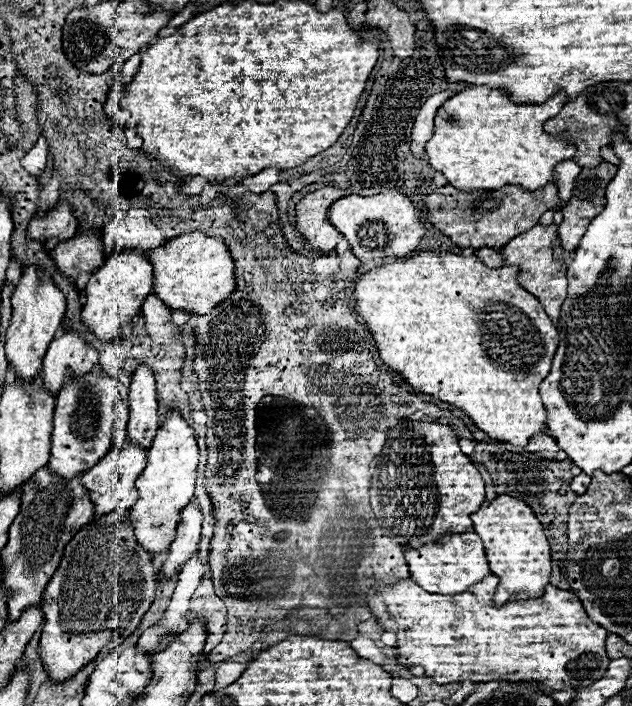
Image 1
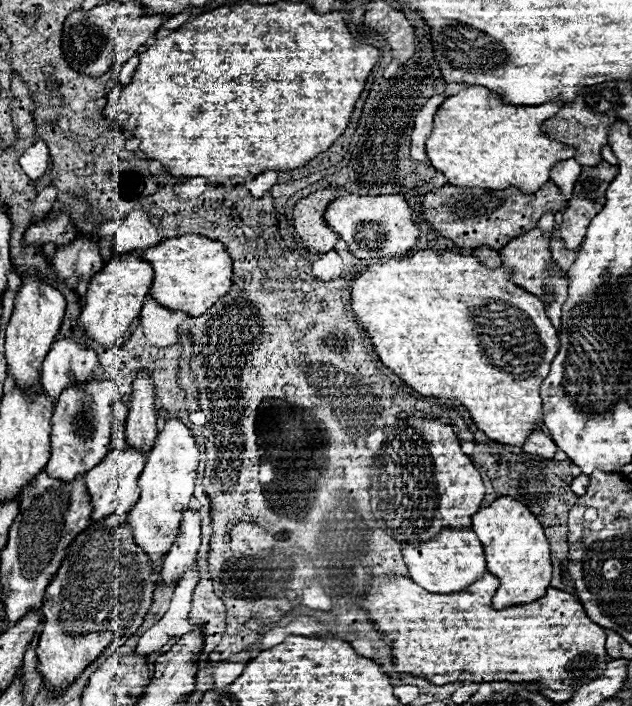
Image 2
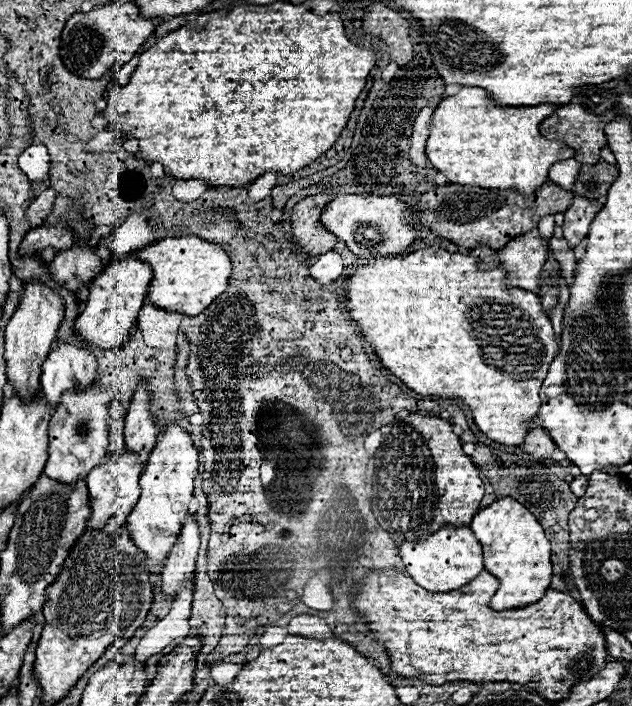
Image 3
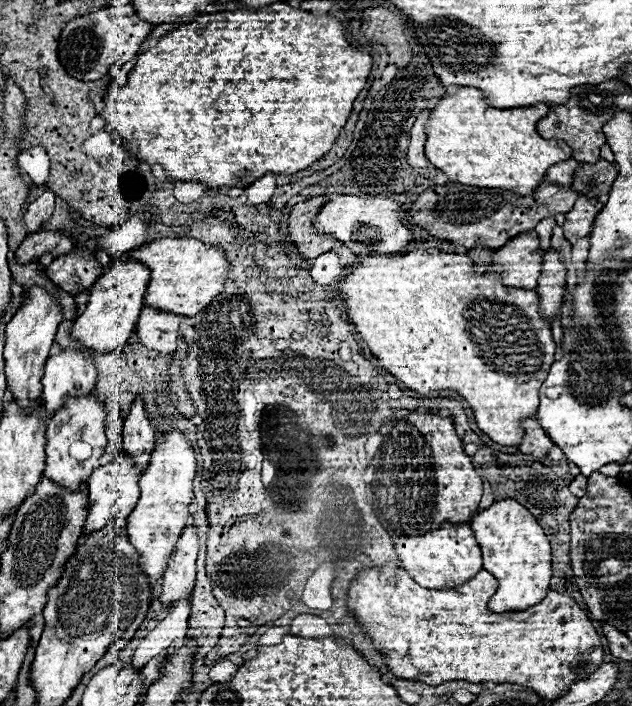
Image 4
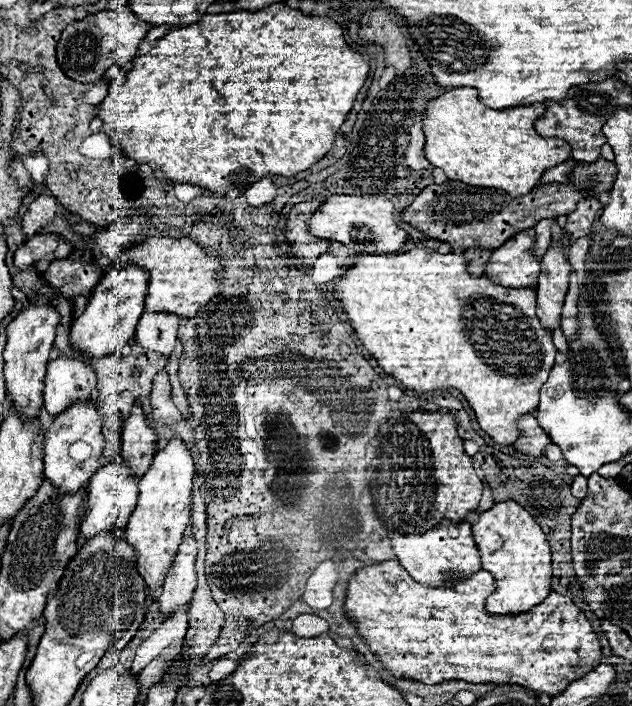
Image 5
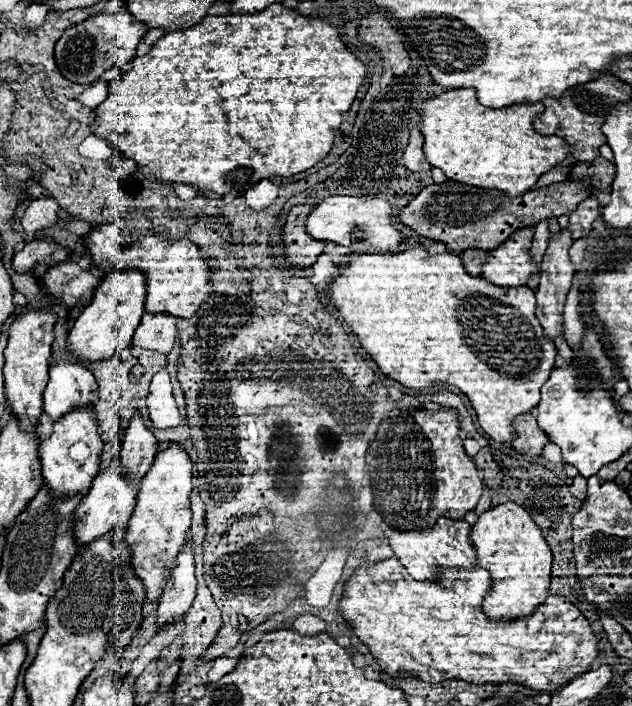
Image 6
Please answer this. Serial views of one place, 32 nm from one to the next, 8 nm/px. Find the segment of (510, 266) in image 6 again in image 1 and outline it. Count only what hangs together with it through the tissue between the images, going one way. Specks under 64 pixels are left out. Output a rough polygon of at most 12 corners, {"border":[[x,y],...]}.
{"border":[[534,226],[500,250],[516,282],[558,324],[566,272],[556,226]]}

